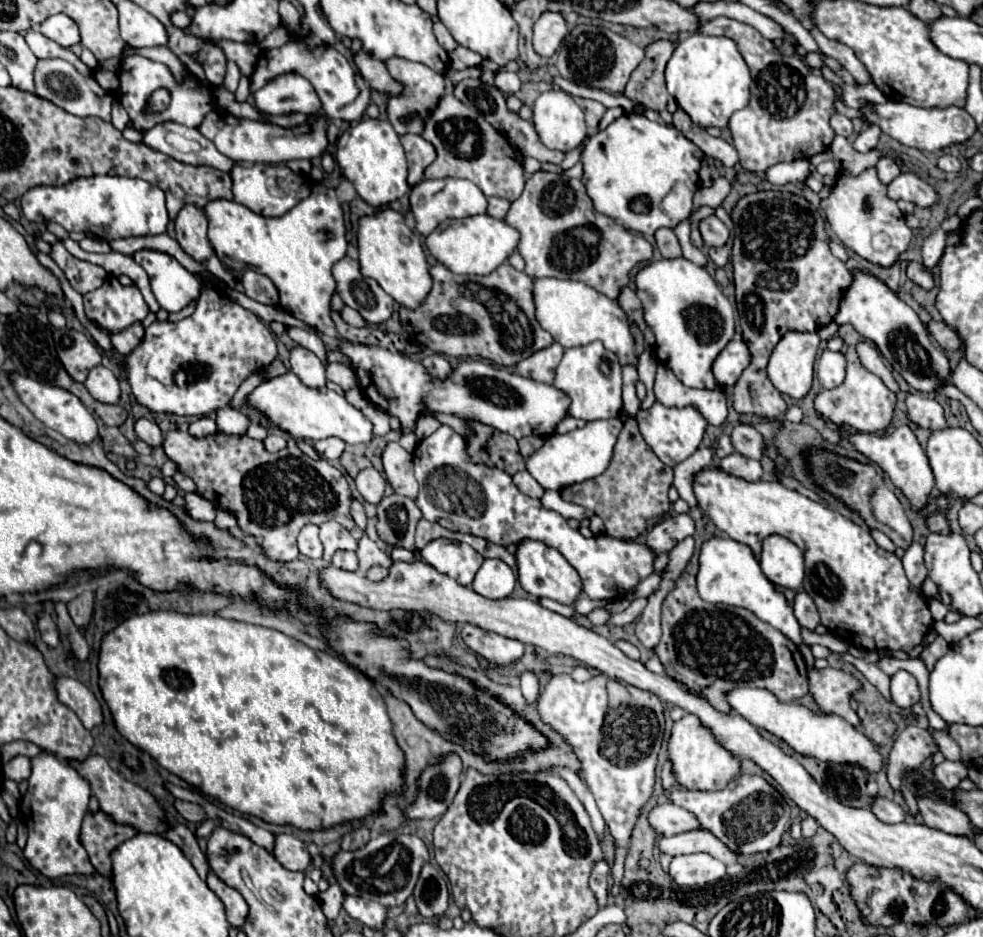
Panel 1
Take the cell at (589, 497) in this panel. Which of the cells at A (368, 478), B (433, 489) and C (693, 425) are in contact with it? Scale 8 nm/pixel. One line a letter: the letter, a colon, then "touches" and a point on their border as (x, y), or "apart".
A: apart
B: touches (622, 539)
C: touches (651, 447)

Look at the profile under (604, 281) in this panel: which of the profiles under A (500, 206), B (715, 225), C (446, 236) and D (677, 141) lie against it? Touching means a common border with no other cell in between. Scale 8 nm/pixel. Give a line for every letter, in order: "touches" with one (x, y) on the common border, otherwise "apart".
A: touches (507, 211)
B: apart
C: touches (517, 231)
D: touches (609, 215)

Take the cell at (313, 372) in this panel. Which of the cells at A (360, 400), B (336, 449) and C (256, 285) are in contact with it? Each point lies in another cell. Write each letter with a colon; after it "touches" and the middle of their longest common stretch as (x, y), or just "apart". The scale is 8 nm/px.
A: apart
B: apart
C: apart

